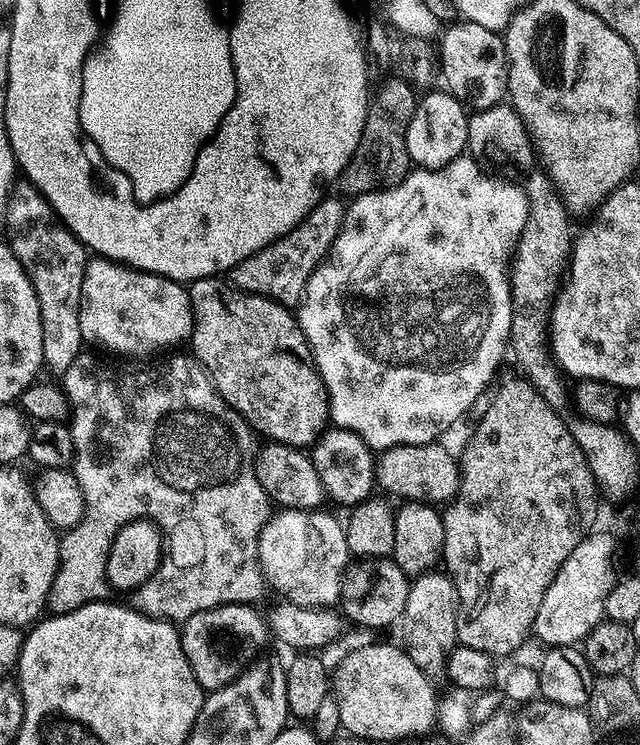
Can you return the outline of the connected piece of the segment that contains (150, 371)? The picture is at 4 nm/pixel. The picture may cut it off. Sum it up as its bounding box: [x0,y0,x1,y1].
[46,350,270,622]

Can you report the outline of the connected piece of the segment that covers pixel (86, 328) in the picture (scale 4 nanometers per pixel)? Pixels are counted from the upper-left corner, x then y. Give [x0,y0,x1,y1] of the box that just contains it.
[80,258,192,356]

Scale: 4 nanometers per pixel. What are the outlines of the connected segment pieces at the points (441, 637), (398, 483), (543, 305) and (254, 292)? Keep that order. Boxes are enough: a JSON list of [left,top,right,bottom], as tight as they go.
[[394,570,458,678],[375,442,460,505],[467,102,574,410],[230,198,345,306]]

